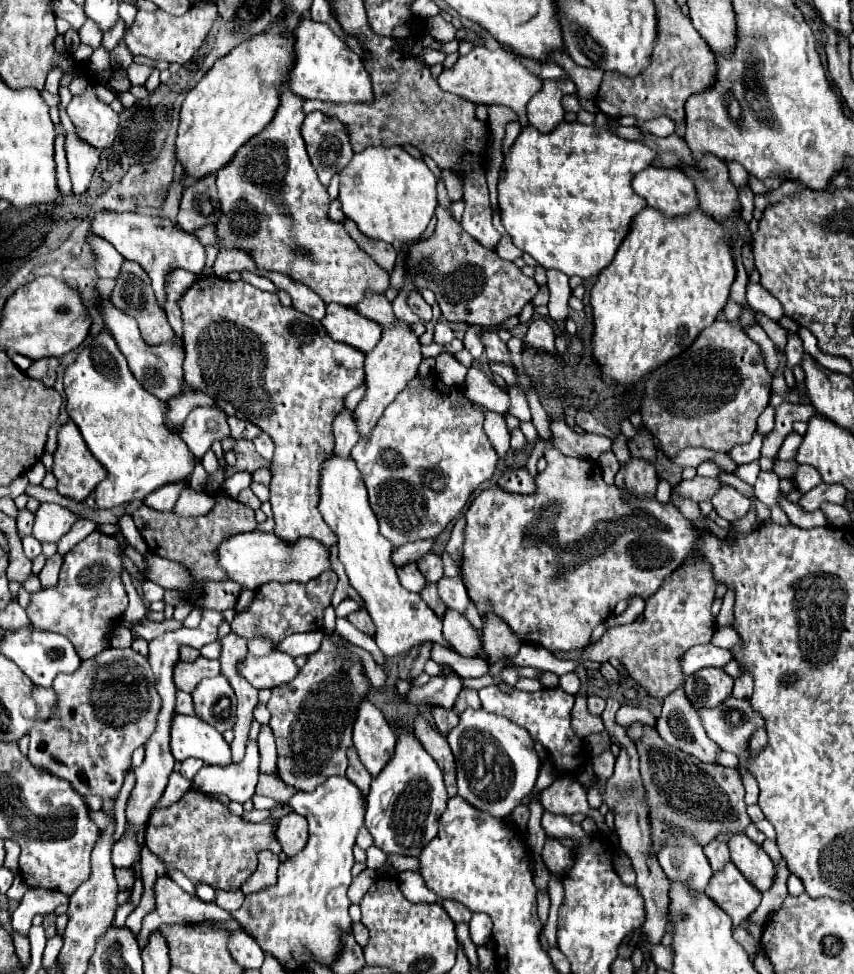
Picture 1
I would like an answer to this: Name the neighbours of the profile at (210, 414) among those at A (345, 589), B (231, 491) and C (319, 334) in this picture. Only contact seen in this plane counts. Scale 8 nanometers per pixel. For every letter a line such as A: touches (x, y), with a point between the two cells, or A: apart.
A: apart
B: apart
C: touches (222, 410)

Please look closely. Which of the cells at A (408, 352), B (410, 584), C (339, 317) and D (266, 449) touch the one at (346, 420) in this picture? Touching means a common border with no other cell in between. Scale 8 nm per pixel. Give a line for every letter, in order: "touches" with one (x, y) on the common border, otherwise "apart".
A: touches (355, 424)
B: apart
C: apart
D: apart

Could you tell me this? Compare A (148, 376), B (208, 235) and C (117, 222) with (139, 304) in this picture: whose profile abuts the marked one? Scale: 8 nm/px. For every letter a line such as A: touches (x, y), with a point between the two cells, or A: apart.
A: touches (138, 326)
B: apart
C: touches (149, 279)

